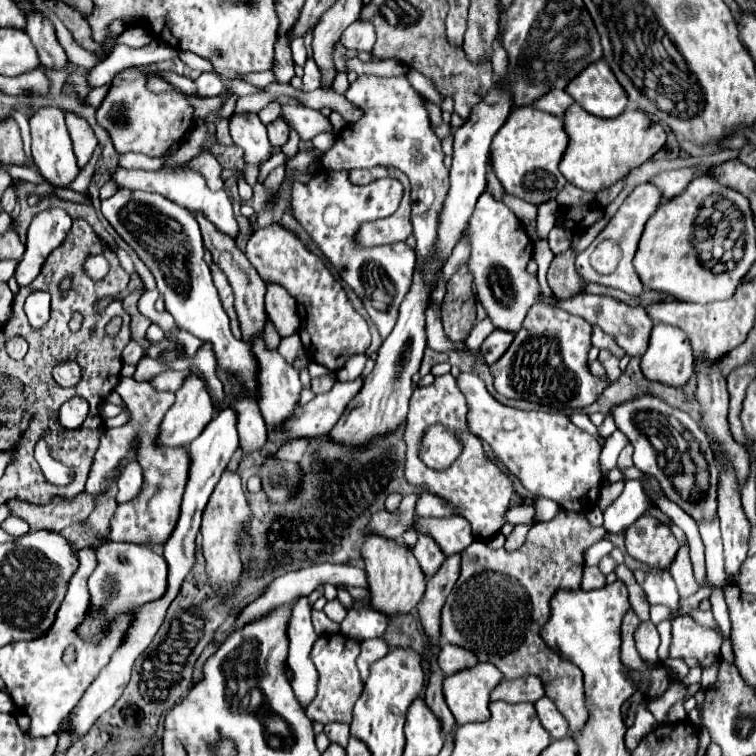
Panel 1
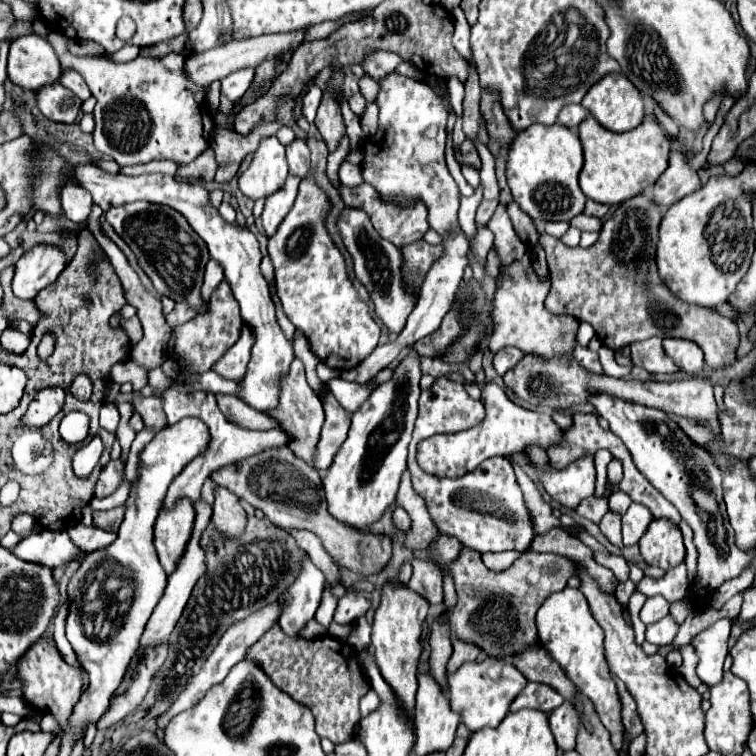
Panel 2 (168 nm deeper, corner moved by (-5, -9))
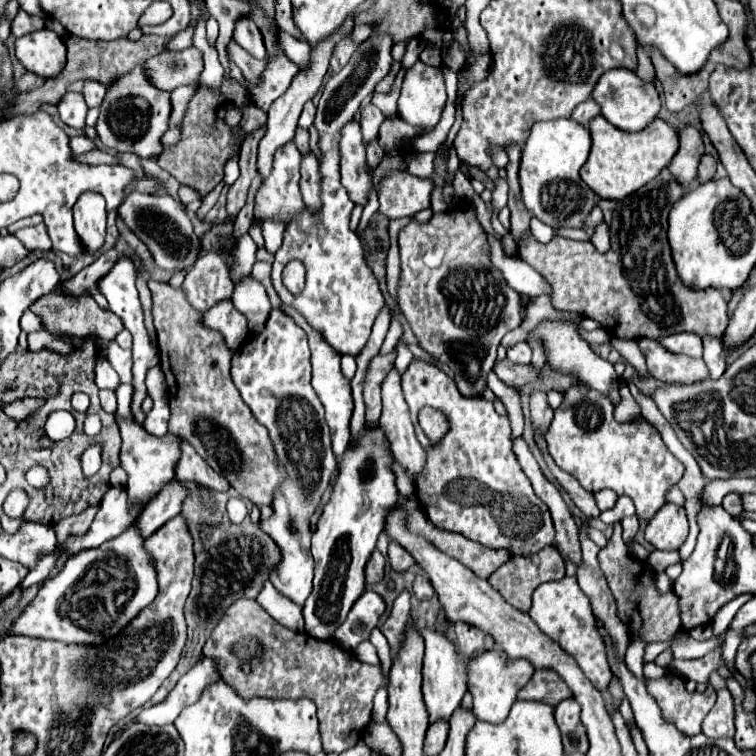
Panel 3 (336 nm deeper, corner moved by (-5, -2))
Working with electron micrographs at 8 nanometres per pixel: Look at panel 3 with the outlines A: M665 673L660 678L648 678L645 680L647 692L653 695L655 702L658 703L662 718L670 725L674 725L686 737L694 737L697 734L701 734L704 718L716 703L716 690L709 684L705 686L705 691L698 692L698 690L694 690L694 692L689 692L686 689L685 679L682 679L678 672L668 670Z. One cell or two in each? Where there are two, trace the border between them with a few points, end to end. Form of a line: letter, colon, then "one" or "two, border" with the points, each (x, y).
A: one

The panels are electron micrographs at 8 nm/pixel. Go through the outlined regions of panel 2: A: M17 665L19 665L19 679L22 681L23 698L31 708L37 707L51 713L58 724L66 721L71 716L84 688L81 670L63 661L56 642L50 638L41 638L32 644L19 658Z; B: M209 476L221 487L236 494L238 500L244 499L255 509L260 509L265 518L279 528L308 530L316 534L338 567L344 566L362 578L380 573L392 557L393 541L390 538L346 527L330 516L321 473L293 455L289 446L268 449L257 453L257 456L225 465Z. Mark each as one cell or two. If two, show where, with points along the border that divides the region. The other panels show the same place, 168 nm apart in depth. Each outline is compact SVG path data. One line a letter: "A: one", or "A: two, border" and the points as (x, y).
A: one
B: one

